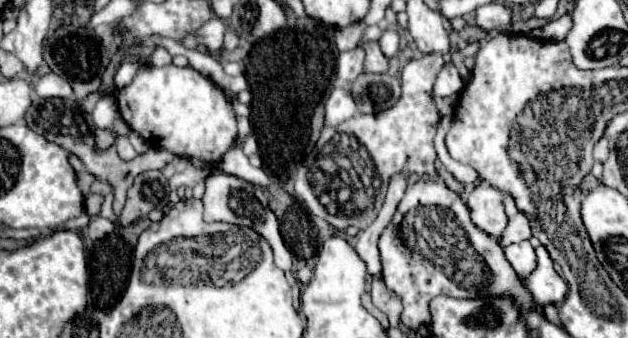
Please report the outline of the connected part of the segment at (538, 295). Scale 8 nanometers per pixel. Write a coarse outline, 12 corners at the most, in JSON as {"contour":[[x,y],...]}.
{"contour":[[537,251],[537,269],[525,283],[537,309],[561,303],[567,283],[555,271],[549,251]]}

